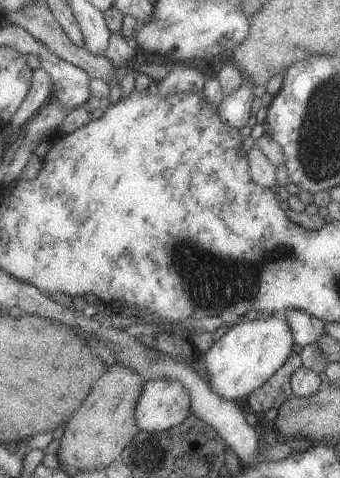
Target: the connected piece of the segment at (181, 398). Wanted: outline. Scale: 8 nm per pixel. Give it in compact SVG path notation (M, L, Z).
M145 380L132 418L139 432L168 430L189 415L188 393L177 382Z

